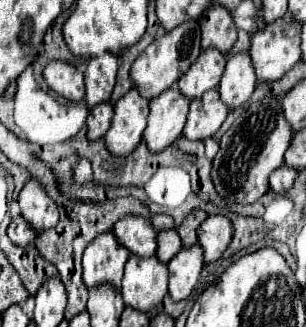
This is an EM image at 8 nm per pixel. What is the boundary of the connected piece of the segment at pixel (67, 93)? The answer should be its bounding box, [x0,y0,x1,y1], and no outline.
[44,61,84,101]

